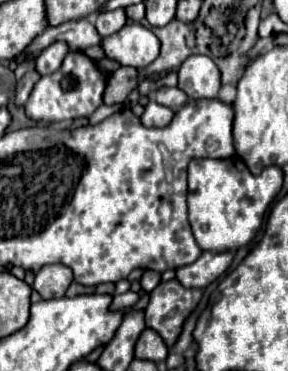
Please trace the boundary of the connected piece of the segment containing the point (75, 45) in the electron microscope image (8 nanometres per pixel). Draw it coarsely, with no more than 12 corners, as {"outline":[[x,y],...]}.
{"outline":[[88,19],[46,27],[18,59],[36,61],[56,41],[72,51],[100,43]]}

